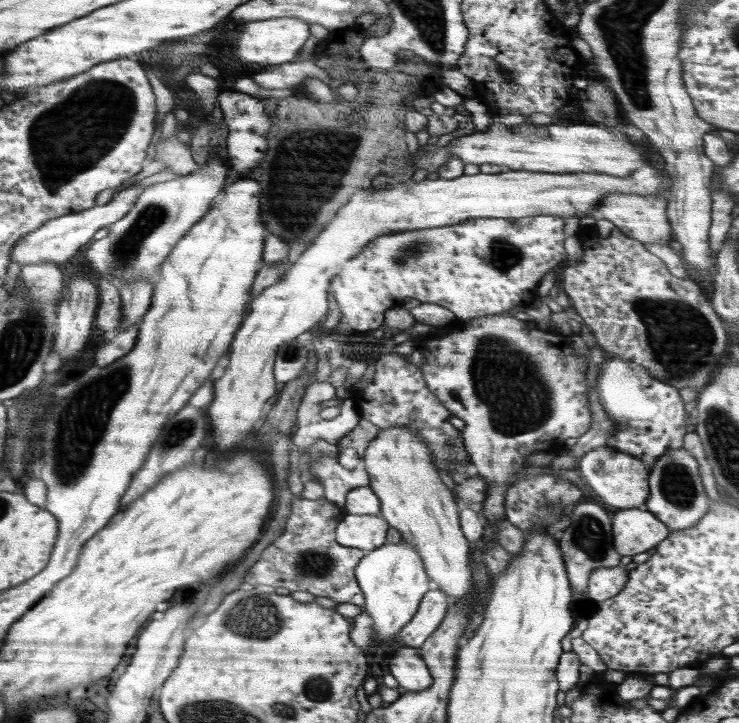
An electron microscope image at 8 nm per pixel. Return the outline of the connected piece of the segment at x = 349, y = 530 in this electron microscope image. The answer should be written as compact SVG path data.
M346 514L335 528L335 541L368 554L386 542L388 528L380 515Z

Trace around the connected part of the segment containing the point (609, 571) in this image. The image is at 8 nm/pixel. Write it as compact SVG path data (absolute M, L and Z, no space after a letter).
M619 567L592 570L585 601L596 606L603 600L618 595L624 589L626 581L628 581L628 573Z

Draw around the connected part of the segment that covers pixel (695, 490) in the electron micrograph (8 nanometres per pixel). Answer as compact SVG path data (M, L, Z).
M683 446L667 450L658 458L648 478L650 496L643 508L659 518L669 530L692 528L708 512L710 498L699 475L698 461Z

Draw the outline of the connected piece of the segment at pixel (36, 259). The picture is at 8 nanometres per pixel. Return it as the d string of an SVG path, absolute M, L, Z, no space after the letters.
M128 187L115 193L112 200L102 206L95 204L93 208L88 208L81 212L72 212L45 222L40 228L20 238L14 245L11 252L11 262L18 262L21 265L36 265L41 262L55 262L59 265L66 262L80 248L88 245L88 242L93 240L93 236L98 232L99 228L109 226L114 221L124 217L133 208L137 198L142 193L142 187Z

